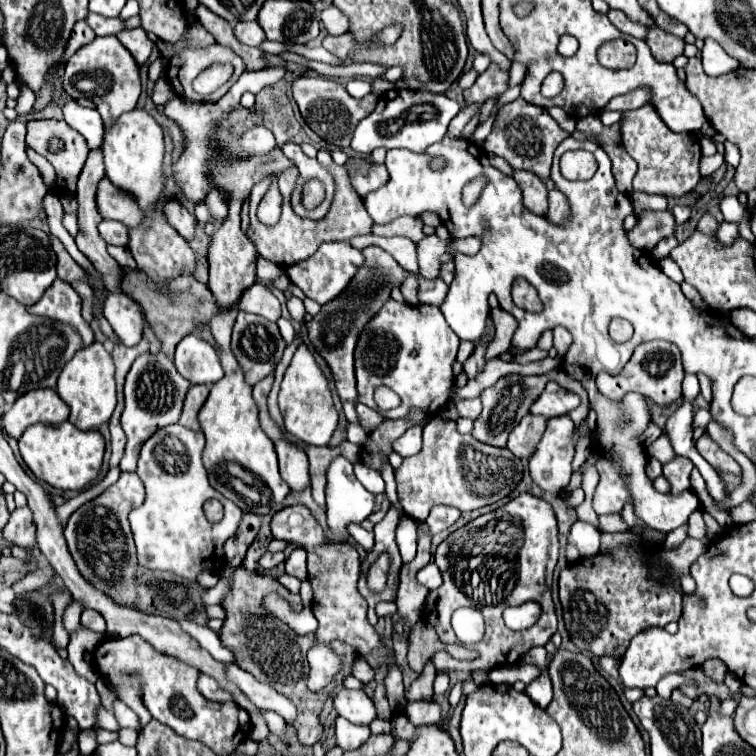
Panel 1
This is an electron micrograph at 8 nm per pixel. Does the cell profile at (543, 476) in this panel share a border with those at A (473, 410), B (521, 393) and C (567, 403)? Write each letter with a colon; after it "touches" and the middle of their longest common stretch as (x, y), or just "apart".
A: apart
B: touches (572, 419)
C: touches (558, 416)

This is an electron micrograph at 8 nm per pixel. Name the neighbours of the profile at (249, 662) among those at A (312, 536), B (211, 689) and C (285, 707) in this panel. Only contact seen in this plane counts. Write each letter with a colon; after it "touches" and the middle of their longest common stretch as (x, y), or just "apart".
A: touches (308, 670)
B: apart
C: touches (273, 688)

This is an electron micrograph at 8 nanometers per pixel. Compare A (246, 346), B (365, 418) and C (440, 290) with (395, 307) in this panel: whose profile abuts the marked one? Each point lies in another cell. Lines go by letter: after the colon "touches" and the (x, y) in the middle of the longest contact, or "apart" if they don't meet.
A: apart
B: touches (367, 405)
C: touches (430, 304)

